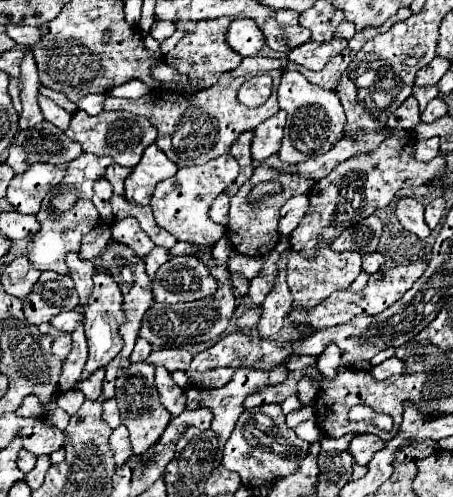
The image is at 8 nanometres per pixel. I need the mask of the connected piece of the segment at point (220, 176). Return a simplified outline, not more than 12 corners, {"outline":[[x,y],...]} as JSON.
{"outline":[[222,155],[160,181],[150,207],[178,241],[212,247],[208,207],[238,177]]}

